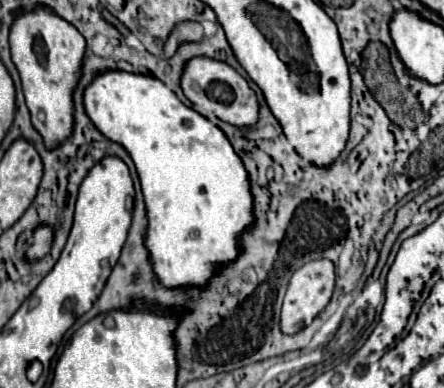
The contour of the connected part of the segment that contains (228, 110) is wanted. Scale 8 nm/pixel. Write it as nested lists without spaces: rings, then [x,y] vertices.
[[[211,58],[189,60],[185,66],[185,72],[183,72],[183,78],[181,78],[181,88],[187,96],[187,100],[195,108],[209,110],[223,122],[229,122],[229,124],[239,126],[239,128],[255,126],[259,122],[257,94],[251,90],[247,80],[225,62],[217,62]]]

